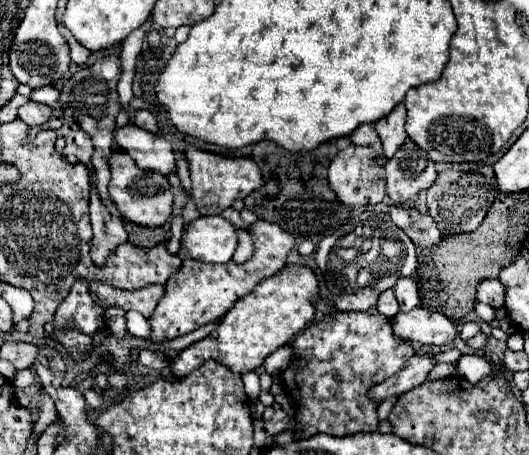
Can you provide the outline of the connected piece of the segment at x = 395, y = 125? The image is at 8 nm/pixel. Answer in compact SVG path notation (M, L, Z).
M398 104L388 116L380 118L380 122L374 124L376 132L380 134L382 138L382 144L384 144L384 156L386 158L392 158L394 152L404 144L404 140L408 138L406 130L404 130L404 124L406 124L406 108L404 104Z

